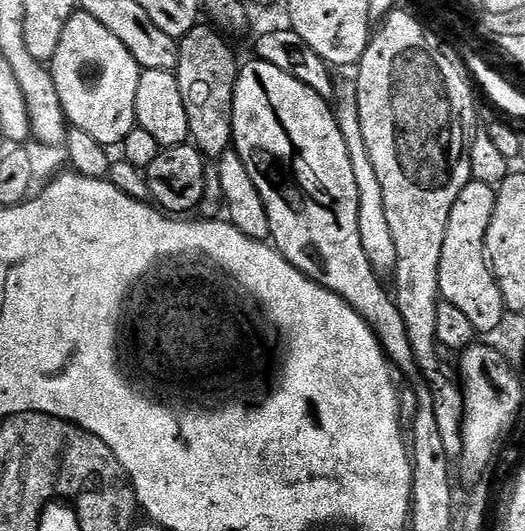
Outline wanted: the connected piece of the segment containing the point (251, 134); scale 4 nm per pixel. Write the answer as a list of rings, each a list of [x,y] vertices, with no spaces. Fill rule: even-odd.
[[[259,57],[253,58],[253,63],[248,63],[239,68],[236,76],[236,88],[234,89],[234,105],[232,106],[232,147],[238,153],[238,157],[242,157],[242,165],[246,165],[246,173],[250,173],[250,181],[254,181],[254,189],[258,189],[258,197],[262,197],[262,205],[266,205],[266,213],[270,221],[270,243],[279,251],[280,255],[290,261],[290,265],[294,265],[294,269],[298,269],[307,279],[312,279],[318,285],[325,287],[327,291],[333,291],[335,295],[340,295],[348,304],[351,305],[368,322],[369,327],[376,332],[376,337],[380,341],[380,346],[384,348],[384,354],[388,356],[391,366],[400,374],[406,375],[410,380],[417,381],[414,387],[414,395],[416,397],[416,411],[412,419],[412,435],[410,431],[410,443],[412,446],[413,464],[422,467],[422,470],[431,470],[431,473],[440,472],[440,475],[450,475],[450,465],[448,465],[448,445],[442,441],[440,431],[435,417],[434,393],[428,383],[421,380],[420,369],[416,364],[416,354],[410,345],[410,337],[406,333],[406,321],[402,321],[402,313],[396,307],[395,298],[391,294],[388,295],[380,288],[381,276],[373,269],[370,260],[367,259],[366,253],[363,251],[362,240],[359,237],[359,193],[357,182],[354,179],[353,166],[350,163],[350,153],[347,151],[346,141],[343,139],[342,133],[339,131],[339,125],[336,124],[336,116],[333,108],[328,105],[324,99],[325,96],[319,91],[310,89],[304,84],[303,79],[295,79],[290,73],[286,73],[282,69],[278,69],[274,65],[270,65],[264,59]]]

